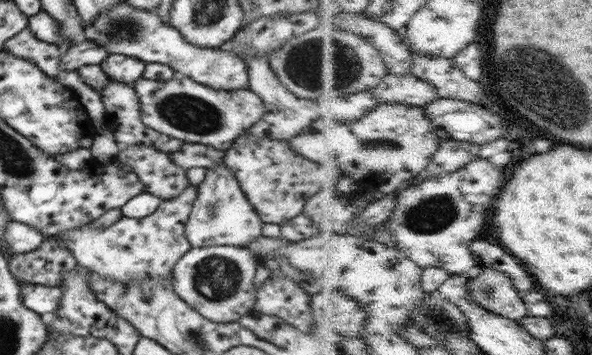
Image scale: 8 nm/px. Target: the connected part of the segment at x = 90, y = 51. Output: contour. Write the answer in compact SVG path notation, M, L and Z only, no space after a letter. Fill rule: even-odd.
M81 39L78 43L69 46L63 51L61 57L62 73L66 71L77 71L84 65L98 65L109 57L110 53L96 42Z

